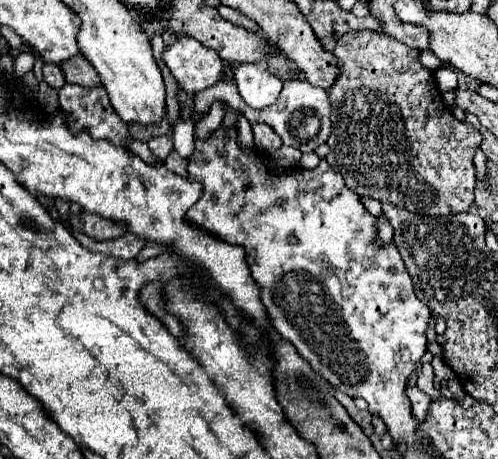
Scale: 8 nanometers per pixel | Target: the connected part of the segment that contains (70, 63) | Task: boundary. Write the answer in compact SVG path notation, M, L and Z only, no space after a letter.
M82 55L62 61L60 69L68 83L80 83L80 85L98 85L100 83L100 79L96 77L96 71L88 65L88 61Z

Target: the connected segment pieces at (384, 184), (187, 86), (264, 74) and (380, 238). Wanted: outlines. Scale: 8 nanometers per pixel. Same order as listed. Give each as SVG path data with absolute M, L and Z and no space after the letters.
M350 31L336 41L334 57L340 65L340 75L328 89L332 103L332 133L328 137L330 153L326 161L342 173L348 189L358 195L368 195L376 201L390 201L420 215L454 215L468 211L474 203L474 165L472 157L482 143L476 127L458 121L444 105L432 71L418 63L418 49L408 49L404 43L378 31Z
M186 35L178 37L164 49L162 61L180 87L190 95L218 83L216 77L222 73L220 57L216 57L216 53L206 49L200 41Z
M254 63L232 65L232 75L240 97L254 109L264 109L272 105L282 89L282 81L274 73Z
M380 215L380 217L376 217L376 229L378 229L378 233L376 233L376 239L374 239L374 243L376 243L376 247L386 247L388 243L392 243L392 225L388 223L388 219L384 217L384 215Z

